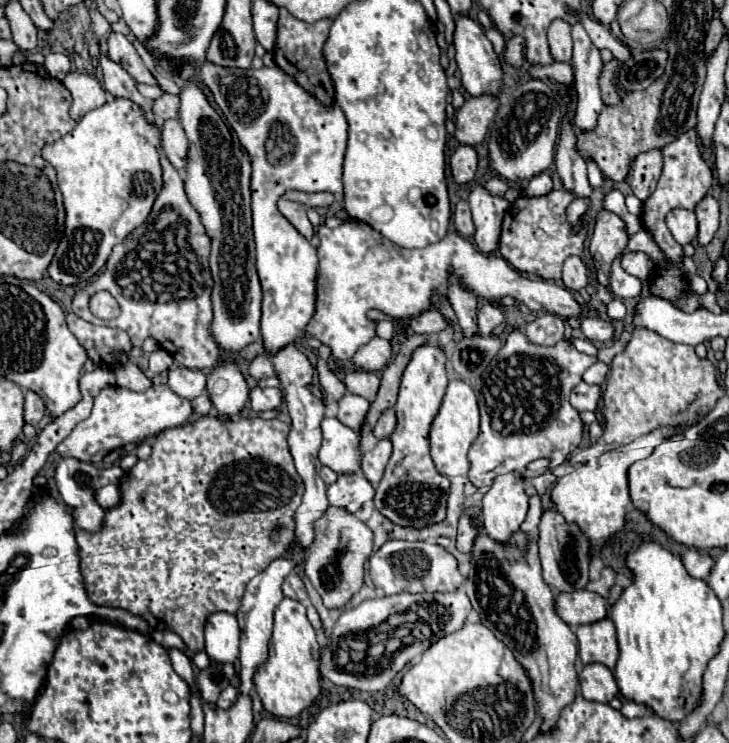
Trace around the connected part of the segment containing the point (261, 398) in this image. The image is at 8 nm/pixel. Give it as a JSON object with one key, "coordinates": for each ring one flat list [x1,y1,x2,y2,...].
{"coordinates":[[254,388,250,390,251,407,260,410,278,410,284,402,282,390,280,388]]}

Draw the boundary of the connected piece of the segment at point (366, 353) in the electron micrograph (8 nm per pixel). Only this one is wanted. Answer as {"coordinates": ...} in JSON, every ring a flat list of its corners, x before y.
{"coordinates":[[374,336,352,356,352,364,364,372,376,372,384,368,390,358,392,358,392,344,388,340]]}

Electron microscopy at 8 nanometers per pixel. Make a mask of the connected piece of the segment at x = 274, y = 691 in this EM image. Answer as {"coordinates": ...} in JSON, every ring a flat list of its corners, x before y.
{"coordinates":[[284,598,274,610,274,628,268,644,268,660,254,674,254,688,264,704,264,710,276,718,292,718,310,708,310,702,320,694,318,672,320,646,316,632,306,618,306,608,298,600]]}

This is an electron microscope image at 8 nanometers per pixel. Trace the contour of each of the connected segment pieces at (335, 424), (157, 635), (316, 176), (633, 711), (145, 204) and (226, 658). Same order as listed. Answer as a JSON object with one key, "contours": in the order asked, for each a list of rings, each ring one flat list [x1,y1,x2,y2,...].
{"contours":[[[338,418,322,420,322,446,318,460,336,474,352,474,360,464,360,436]],[[168,630,168,632,154,632,152,638,154,638,154,642,162,644,164,648,180,648,180,650,184,650,184,642,182,642,182,638,180,638,178,634,170,632,170,630]],[[204,62,202,68,194,68,190,64,180,68,180,76,184,80,194,78,204,82,218,106,222,108,224,116,228,118,230,126,238,134,240,144,252,158,252,230,256,242,256,268,262,284,262,346,268,354,276,354,284,346,292,344,300,332,306,328,314,314,316,304,316,248,306,242,306,238,292,228,292,224,278,212,278,198,286,190,300,190,300,192,332,192,342,194,342,162,346,152,346,138,348,138,348,122,344,112,338,104,324,106,312,94,308,94,292,76,284,74,278,66,274,68,222,68,210,62]],[[624,702,624,706,622,706,622,710,620,710,626,718,638,718,638,716,644,716,644,714,648,714,648,706,644,706,644,704,638,704,638,702]],[[114,98,88,112,70,134,44,146,42,158,56,170,66,210,64,236,48,276,58,284,82,284,100,272,112,248,150,214,162,188,160,128,150,126,134,102]],[[216,612,208,618,206,624,206,654,216,664,236,662,238,660,238,638,240,628,238,620,232,614]]]}

